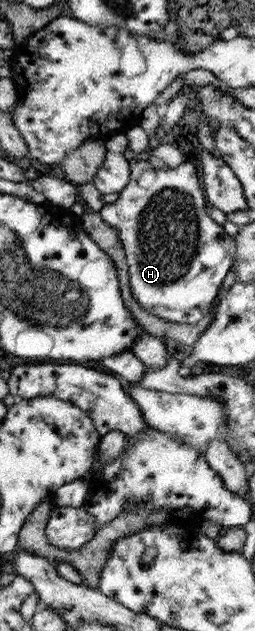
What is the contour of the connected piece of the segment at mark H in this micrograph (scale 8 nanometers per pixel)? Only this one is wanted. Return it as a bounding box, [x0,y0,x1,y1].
[99,158,238,324]

